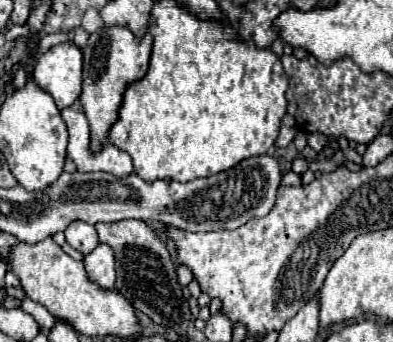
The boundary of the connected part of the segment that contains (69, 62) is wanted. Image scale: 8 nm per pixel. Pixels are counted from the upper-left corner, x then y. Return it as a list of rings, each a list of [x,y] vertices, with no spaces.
[[[65,42],[65,44],[57,44],[51,50],[47,50],[35,64],[33,76],[31,80],[45,90],[47,94],[53,96],[55,104],[59,110],[73,106],[73,102],[79,98],[81,94],[81,64],[83,64],[83,54],[81,50],[73,44],[73,42]]]

